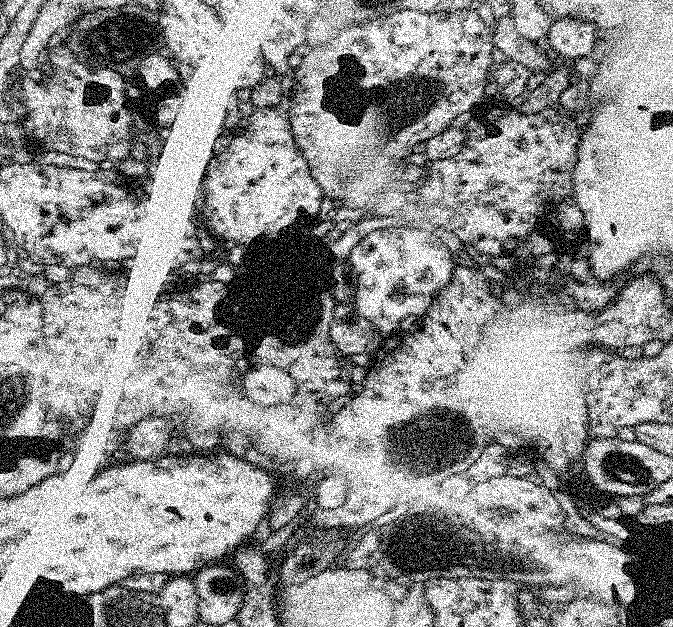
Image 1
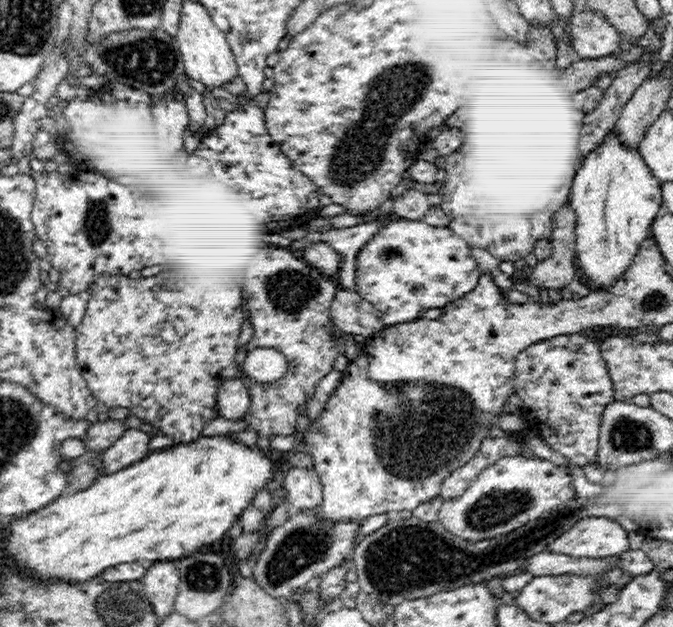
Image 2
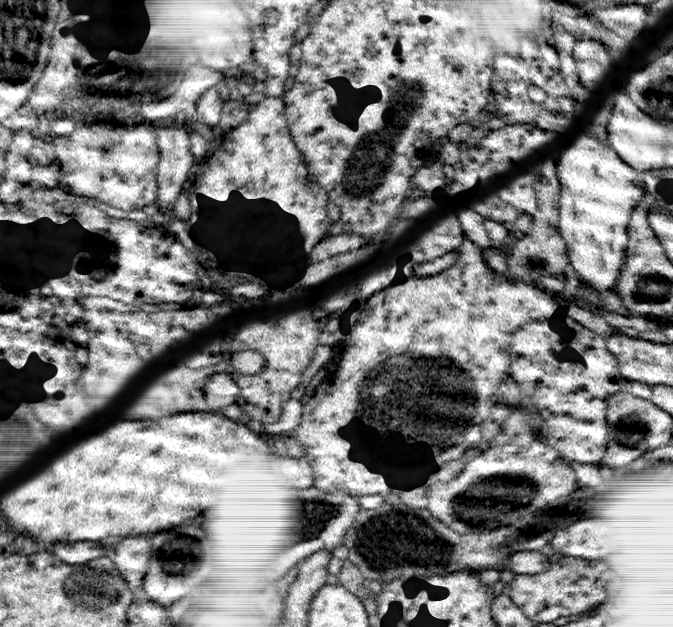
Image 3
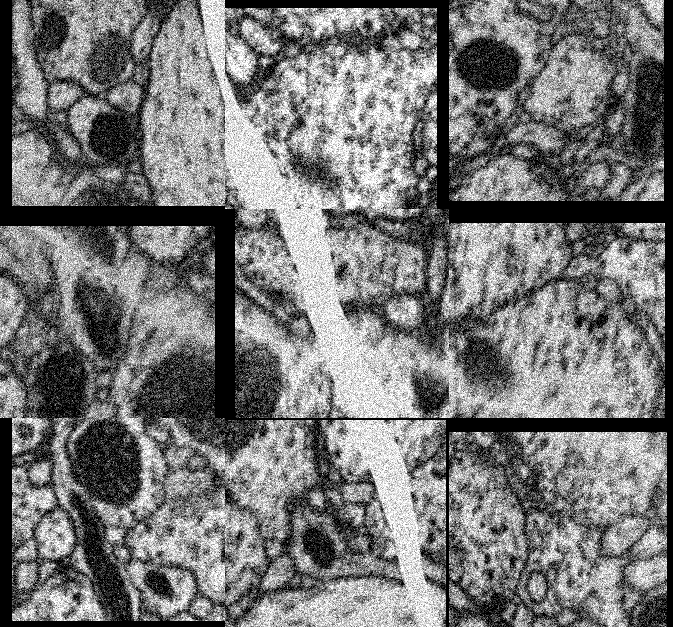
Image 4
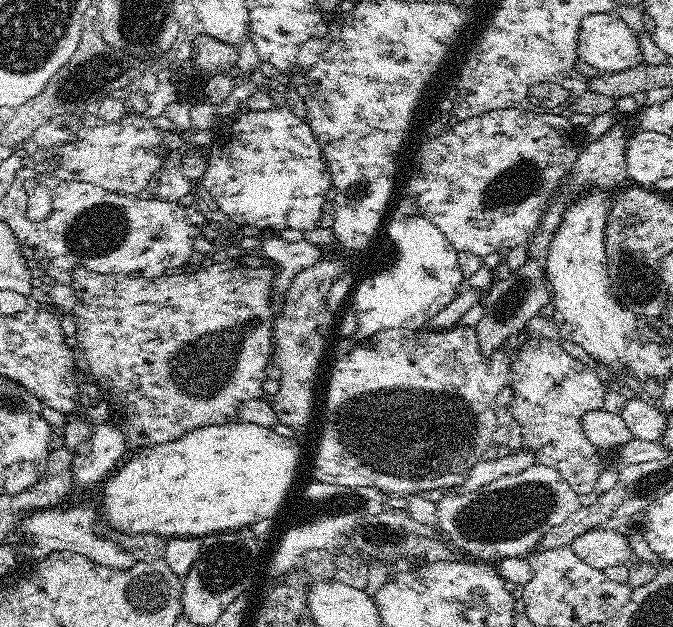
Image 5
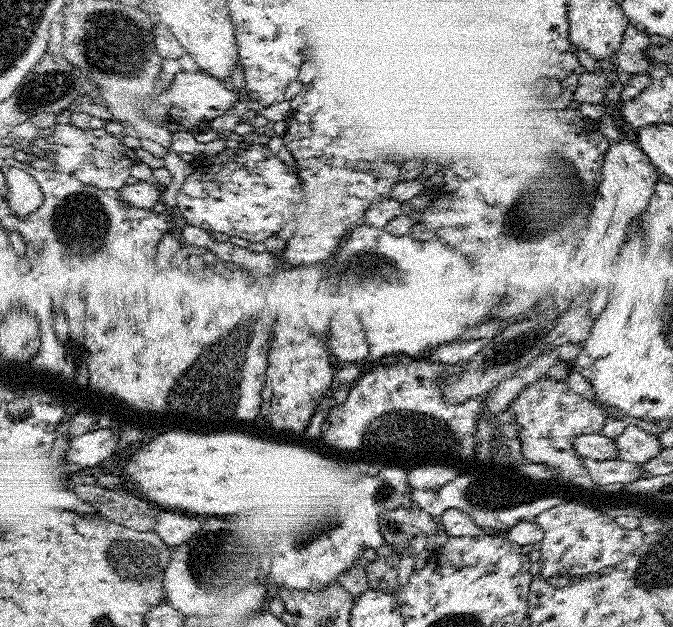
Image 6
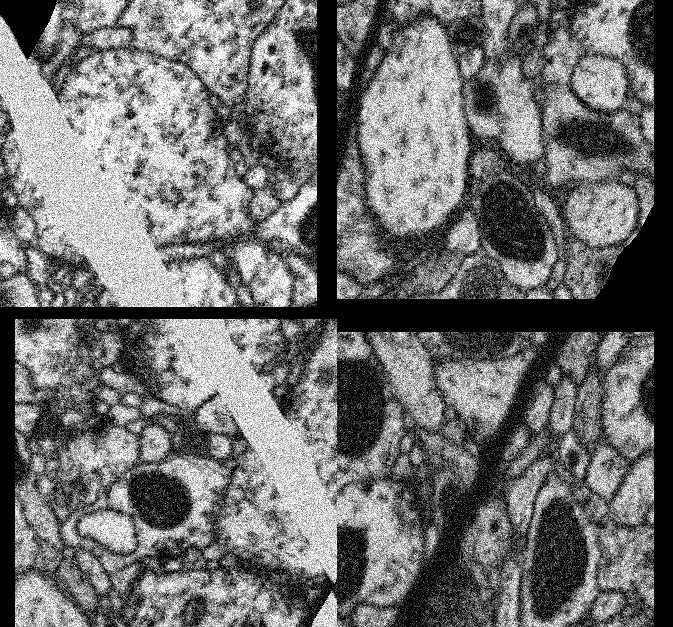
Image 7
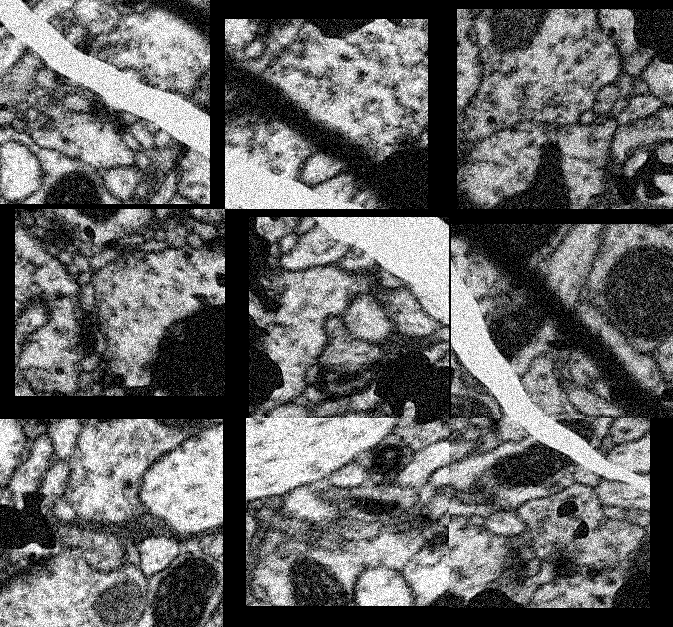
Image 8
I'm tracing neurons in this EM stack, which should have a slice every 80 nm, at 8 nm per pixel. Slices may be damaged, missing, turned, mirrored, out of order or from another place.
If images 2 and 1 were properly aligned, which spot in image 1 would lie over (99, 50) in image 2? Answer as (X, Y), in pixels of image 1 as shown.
(56, 35)

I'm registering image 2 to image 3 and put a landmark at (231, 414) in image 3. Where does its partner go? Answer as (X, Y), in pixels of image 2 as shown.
(249, 425)

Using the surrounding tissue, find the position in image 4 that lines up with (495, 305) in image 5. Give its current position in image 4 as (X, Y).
(312, 518)

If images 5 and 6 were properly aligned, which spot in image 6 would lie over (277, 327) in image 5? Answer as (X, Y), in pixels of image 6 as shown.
(262, 336)

